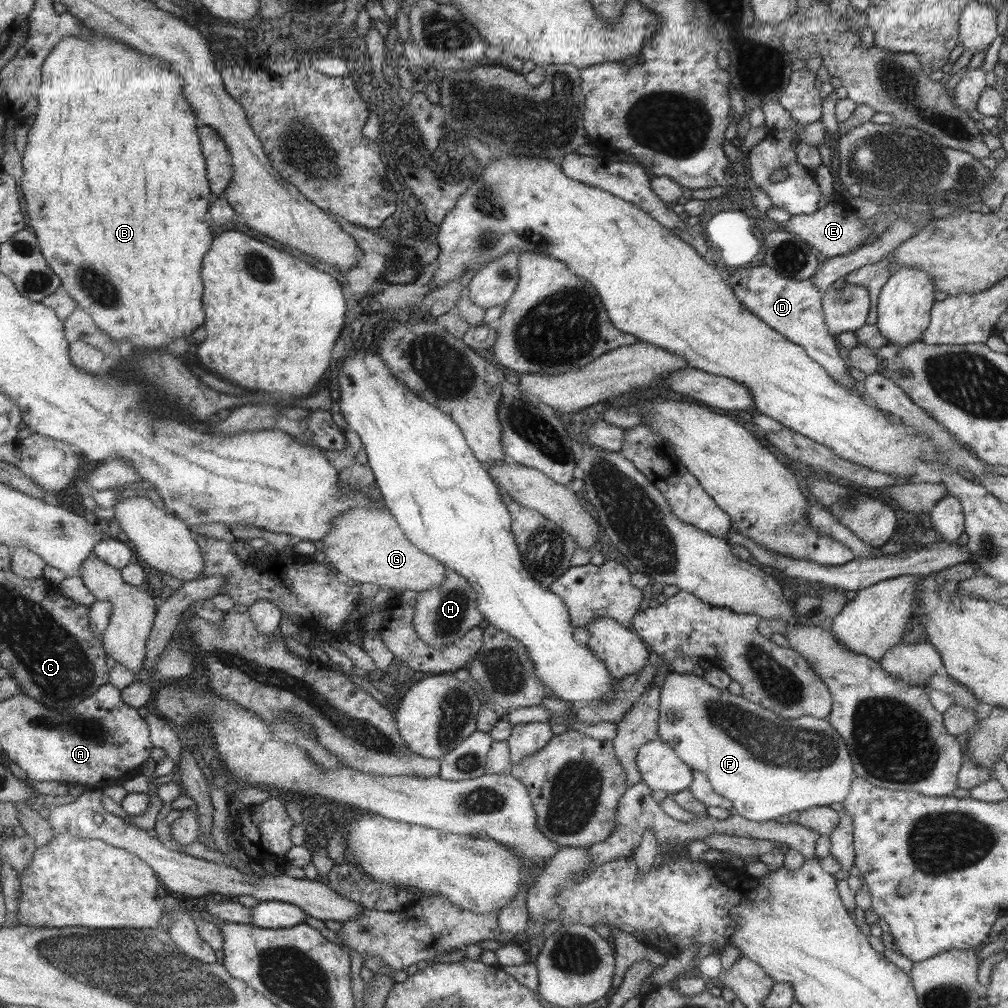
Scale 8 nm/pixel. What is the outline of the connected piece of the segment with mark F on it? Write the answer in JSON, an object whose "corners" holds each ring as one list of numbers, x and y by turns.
{"corners":[[672,671,665,677,659,697,657,738,669,745,678,758,686,765,690,765,693,771,703,773,710,781,714,791,731,803,732,813,753,822,775,820,781,814,789,815,789,812,799,813,809,807,828,807,833,802,842,803,846,796,850,794,850,784,854,778,853,761,850,759,850,752,847,749,846,742,842,740,837,730,826,719,819,719,813,716,792,719,788,719,786,716,780,717,770,710,764,709,761,705,755,704,753,701,745,700,741,695,734,695,727,690,717,689,715,686,703,681,703,678,692,676,691,674,678,674]]}

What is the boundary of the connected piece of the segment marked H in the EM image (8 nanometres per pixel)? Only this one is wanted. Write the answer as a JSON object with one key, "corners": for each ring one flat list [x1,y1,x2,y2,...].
{"corners":[[446,568,445,579,442,580,442,583,427,591,417,593,413,606,415,609,415,615,413,615,415,636,435,650,455,644,461,636,466,635,469,628,473,628,481,622,483,616,478,611,477,600,475,588,471,586,470,582,453,569]]}

